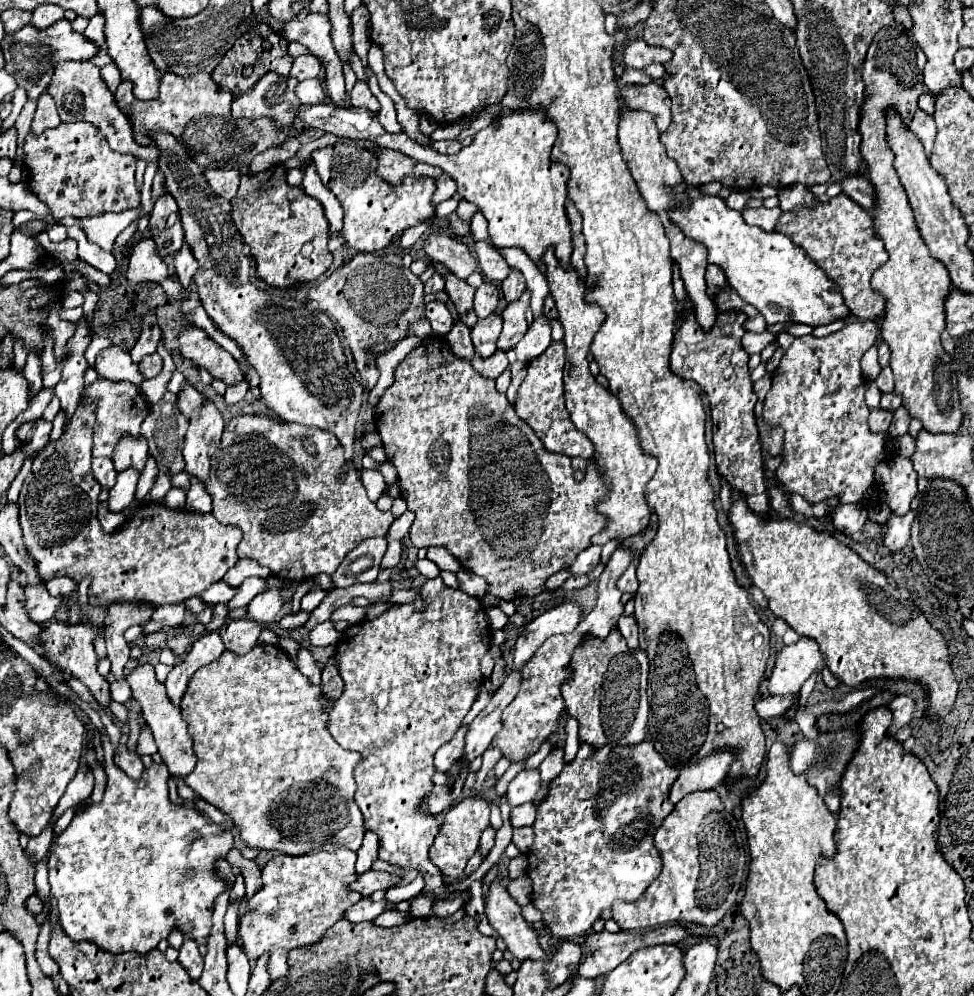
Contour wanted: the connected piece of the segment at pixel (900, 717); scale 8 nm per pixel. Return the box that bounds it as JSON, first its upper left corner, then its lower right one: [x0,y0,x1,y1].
[887,696,915,736]

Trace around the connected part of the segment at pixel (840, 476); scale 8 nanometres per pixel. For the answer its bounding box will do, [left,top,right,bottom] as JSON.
[763,320,891,504]

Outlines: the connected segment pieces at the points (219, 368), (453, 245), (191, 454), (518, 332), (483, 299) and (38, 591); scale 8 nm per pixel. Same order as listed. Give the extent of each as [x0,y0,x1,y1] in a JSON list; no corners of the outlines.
[[179,326,245,386],[423,232,477,278],[183,400,225,482],[497,290,531,350],[475,282,499,318],[25,586,63,622]]

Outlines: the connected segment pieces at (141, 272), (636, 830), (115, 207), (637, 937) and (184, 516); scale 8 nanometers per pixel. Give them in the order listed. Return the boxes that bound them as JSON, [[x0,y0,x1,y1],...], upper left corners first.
[[127,234,189,300],[527,740,679,938],[23,122,141,220],[579,926,687,978],[19,410,241,606]]

